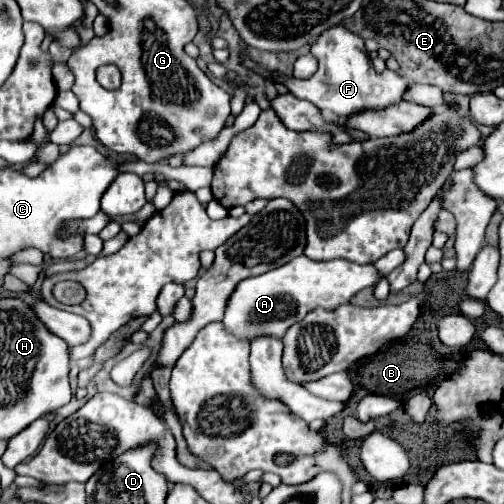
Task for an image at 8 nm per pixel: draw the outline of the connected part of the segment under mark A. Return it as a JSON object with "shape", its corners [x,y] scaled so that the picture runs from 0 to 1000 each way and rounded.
{"shape":[[[591,508],[548,536],[480,556],[452,595],[440,639],[452,659],[472,671],[500,675],[516,663],[563,667],[583,639],[599,635],[623,611],[635,607],[643,615],[667,615],[671,607],[690,603],[714,575],[746,567],[754,552],[758,544],[742,532],[742,524],[706,524],[694,516],[623,520],[607,508]]]}

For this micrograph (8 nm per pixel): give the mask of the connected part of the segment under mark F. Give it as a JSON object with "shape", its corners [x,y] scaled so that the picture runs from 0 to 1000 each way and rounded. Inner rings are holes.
{"shape":[[[679,48],[659,52],[643,60],[635,71],[627,71],[615,87],[615,103],[631,115],[635,135],[623,151],[595,159],[595,155],[571,155],[552,143],[536,143],[512,123],[504,123],[492,107],[480,111],[480,131],[504,139],[508,147],[536,155],[548,167],[563,167],[587,194],[619,202],[635,222],[659,226],[659,230],[694,230],[698,222],[714,222],[714,214],[762,214],[770,206],[786,206],[798,198],[802,179],[810,175],[813,159],[806,151],[794,151],[778,139],[766,139],[762,147],[750,147],[738,135],[738,121],[730,111],[730,99],[722,91],[722,79],[683,56]]]}

